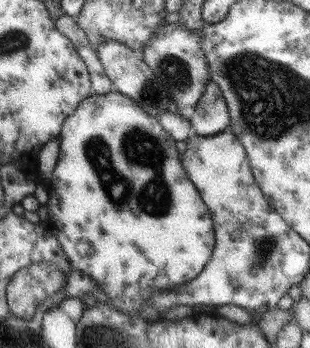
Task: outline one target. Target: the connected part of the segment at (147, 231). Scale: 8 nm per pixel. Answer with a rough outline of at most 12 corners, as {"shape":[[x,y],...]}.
{"shape":[[116,90],[63,122],[48,222],[138,315],[210,263],[176,140]]}

